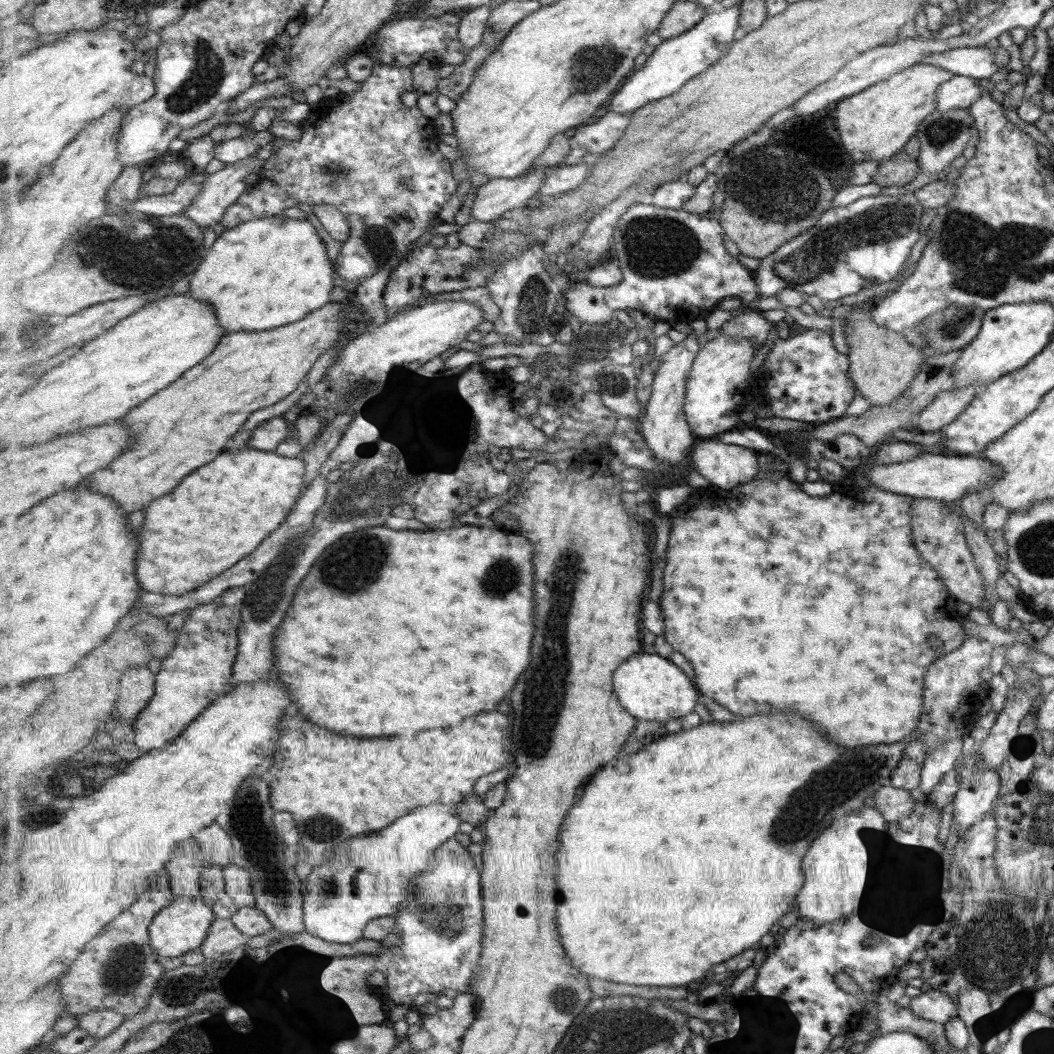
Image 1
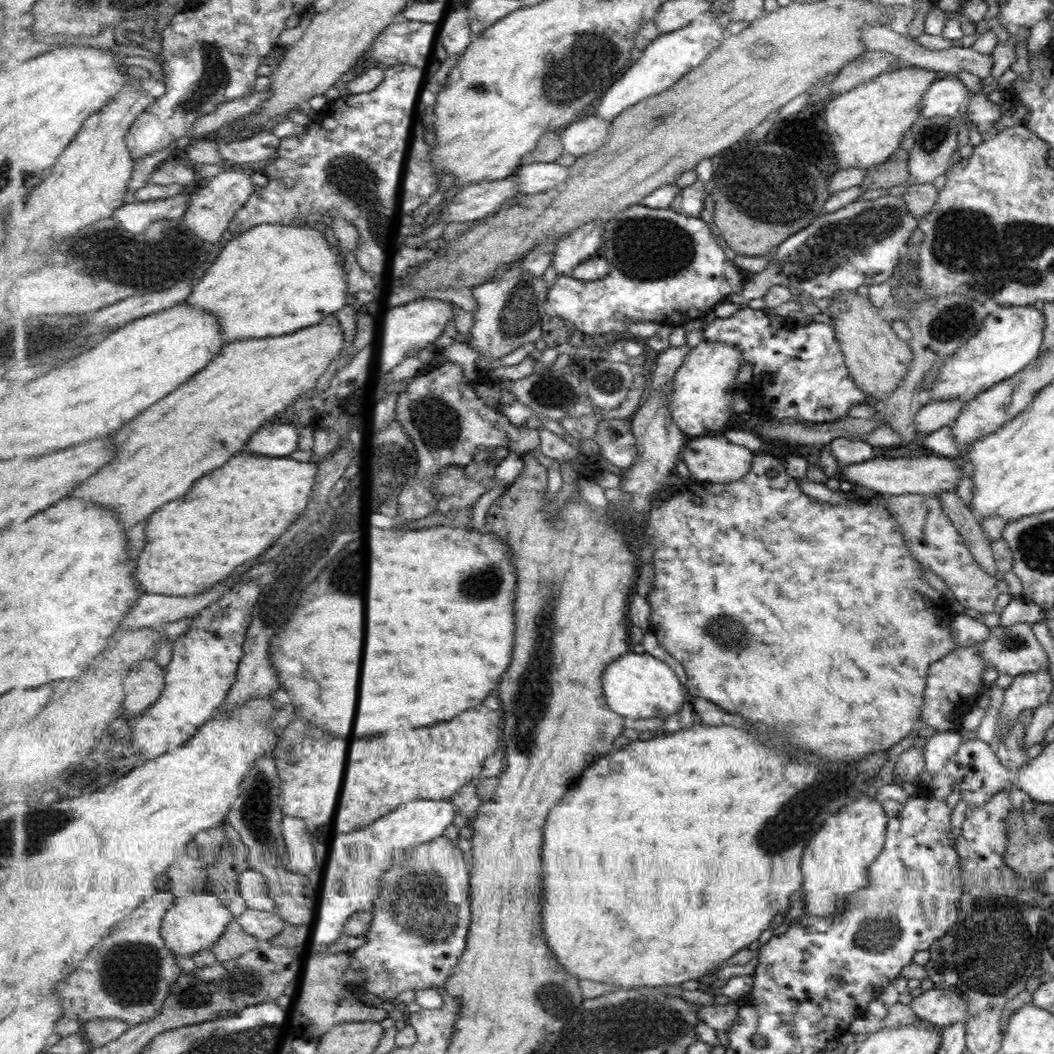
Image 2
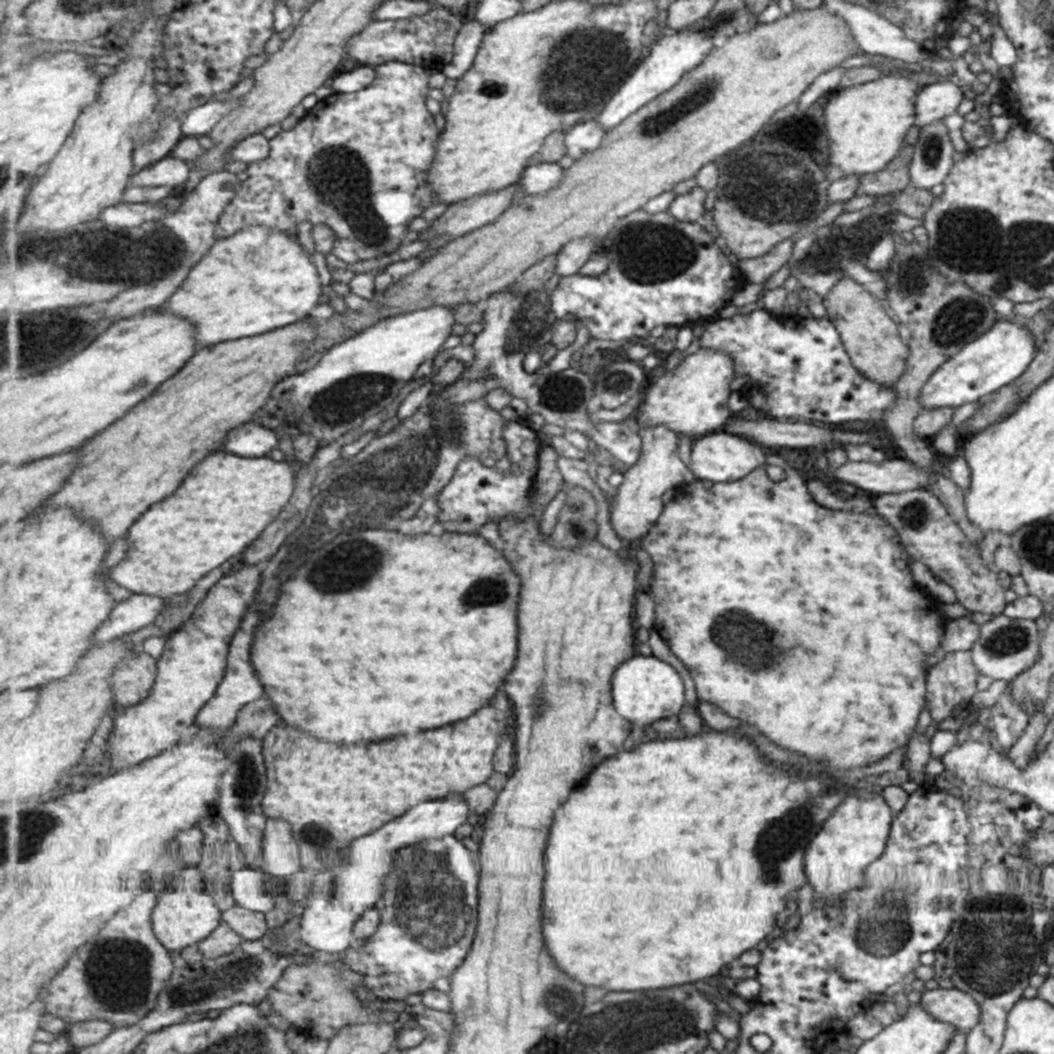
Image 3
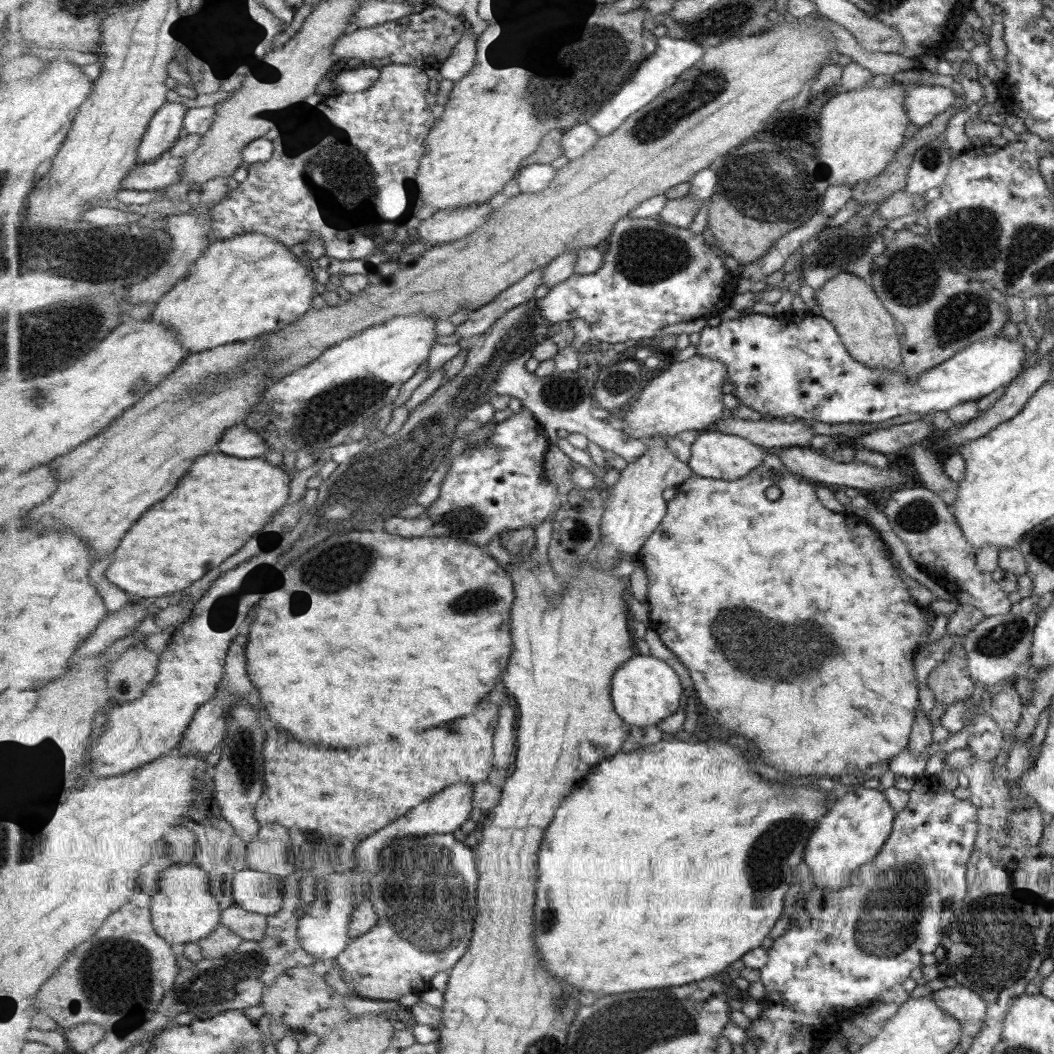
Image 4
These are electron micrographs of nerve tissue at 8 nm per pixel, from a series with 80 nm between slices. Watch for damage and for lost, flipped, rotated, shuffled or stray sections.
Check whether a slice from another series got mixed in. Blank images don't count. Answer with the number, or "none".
none

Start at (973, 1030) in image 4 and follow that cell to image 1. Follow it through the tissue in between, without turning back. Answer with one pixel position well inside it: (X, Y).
(935, 1007)

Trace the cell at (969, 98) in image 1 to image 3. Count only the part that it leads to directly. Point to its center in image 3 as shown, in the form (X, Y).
(934, 101)

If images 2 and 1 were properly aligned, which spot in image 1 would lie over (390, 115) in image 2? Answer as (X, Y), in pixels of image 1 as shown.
(376, 113)

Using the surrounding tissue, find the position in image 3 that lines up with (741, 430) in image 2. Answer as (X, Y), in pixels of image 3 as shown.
(745, 431)

